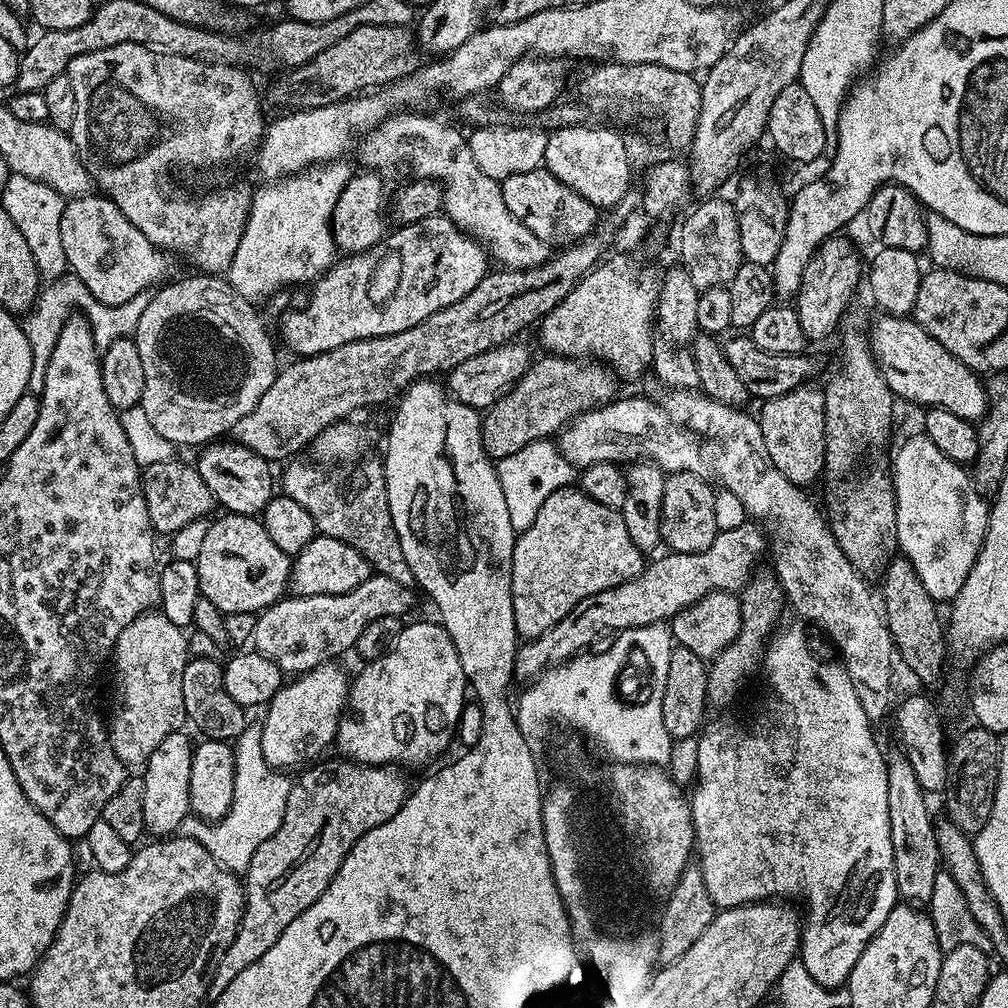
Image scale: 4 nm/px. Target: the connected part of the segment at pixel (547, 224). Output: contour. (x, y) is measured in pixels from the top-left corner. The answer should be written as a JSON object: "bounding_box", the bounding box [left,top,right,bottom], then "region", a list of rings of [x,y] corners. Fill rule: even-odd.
{"bounding_box":[500,166,598,246],"region":[[[541,166],[534,170],[526,170],[526,174],[510,174],[510,178],[500,181],[502,202],[506,202],[506,210],[526,226],[526,230],[534,230],[538,238],[542,238],[549,246],[567,246],[589,236],[597,227],[598,210],[582,194],[570,190],[547,168]]]}

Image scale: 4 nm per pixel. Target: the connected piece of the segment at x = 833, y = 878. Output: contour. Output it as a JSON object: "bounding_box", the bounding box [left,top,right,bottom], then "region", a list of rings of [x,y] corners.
{"bounding_box":[690,622,898,989],"region":[[[804,622],[799,623],[785,623],[767,641],[762,657],[762,668],[768,671],[769,692],[769,696],[764,700],[764,713],[752,725],[735,724],[732,720],[716,720],[712,725],[709,723],[695,741],[696,789],[690,792],[692,825],[696,835],[694,852],[698,860],[700,856],[698,867],[706,890],[716,903],[717,909],[737,908],[743,904],[764,902],[769,898],[787,898],[792,902],[801,900],[804,908],[802,907],[802,935],[798,958],[805,964],[815,982],[824,988],[839,989],[847,985],[850,970],[854,970],[854,962],[862,958],[862,950],[866,950],[868,943],[876,937],[882,922],[886,922],[890,910],[894,910],[898,902],[894,878],[894,842],[890,838],[888,761],[885,753],[880,753],[880,748],[876,745],[876,736],[872,733],[873,721],[868,719],[866,710],[862,710],[862,702],[858,702],[854,682],[844,669],[843,663],[833,655],[825,637],[815,627]]]}

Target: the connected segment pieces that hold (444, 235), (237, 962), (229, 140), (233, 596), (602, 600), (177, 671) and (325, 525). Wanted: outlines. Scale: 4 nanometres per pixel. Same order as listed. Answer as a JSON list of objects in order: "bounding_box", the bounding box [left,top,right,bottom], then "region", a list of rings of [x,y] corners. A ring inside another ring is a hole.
[{"bounding_box":[280,214,490,357],"region":[[[437,214],[413,224],[393,227],[373,248],[337,259],[332,267],[311,285],[312,297],[304,308],[288,312],[280,320],[280,336],[297,357],[317,356],[346,342],[378,338],[410,330],[430,314],[466,298],[490,271],[490,256],[483,244],[462,231],[450,217]]]},{"bounding_box":[210,758,410,994],"region":[[[343,758],[335,759],[321,759],[305,767],[299,773],[300,777],[295,777],[290,798],[286,802],[282,826],[278,826],[278,830],[274,830],[274,834],[270,834],[270,838],[266,838],[266,842],[262,842],[262,846],[254,850],[254,858],[250,858],[250,866],[242,880],[244,913],[240,919],[240,928],[236,932],[234,942],[230,942],[230,946],[214,965],[210,976],[210,988],[213,993],[219,994],[226,990],[226,986],[230,986],[230,982],[234,982],[234,978],[238,978],[242,970],[246,970],[246,966],[254,966],[254,962],[258,962],[258,958],[262,958],[262,954],[266,954],[266,950],[270,950],[270,946],[274,946],[274,942],[282,938],[286,926],[290,926],[294,918],[298,918],[310,906],[314,906],[314,902],[318,902],[326,886],[330,886],[334,874],[338,874],[346,854],[350,854],[358,838],[382,826],[382,822],[394,818],[394,814],[398,814],[398,810],[407,800],[410,783],[408,784],[407,778],[403,776],[405,773],[399,767],[354,764]]]},{"bounding_box":[66,42,266,274],"region":[[[122,42],[118,46],[106,46],[102,50],[94,50],[90,54],[78,54],[78,58],[74,58],[68,64],[66,73],[70,78],[70,83],[74,85],[76,108],[78,109],[70,135],[82,158],[84,169],[92,178],[93,185],[119,206],[122,214],[126,214],[126,218],[130,218],[130,222],[134,222],[134,226],[138,226],[138,230],[142,230],[142,234],[146,234],[146,238],[150,238],[150,242],[155,248],[165,254],[171,254],[173,257],[176,255],[181,256],[184,260],[189,260],[196,267],[193,269],[204,274],[227,273],[230,262],[234,262],[234,253],[238,250],[238,242],[242,240],[244,227],[248,221],[248,212],[252,208],[252,196],[244,193],[240,188],[220,188],[217,192],[206,193],[205,196],[183,196],[182,193],[172,189],[172,184],[168,181],[168,172],[174,171],[175,168],[216,168],[219,164],[226,163],[227,160],[238,159],[243,152],[251,153],[259,145],[266,127],[265,105],[262,103],[262,92],[256,89],[255,82],[244,72],[247,71],[243,67],[234,64],[206,64],[203,60],[180,58],[156,52],[153,48],[147,48],[134,42]]]},{"bounding_box":[194,515,292,614],"region":[[[221,515],[221,520],[212,520],[206,530],[206,539],[202,542],[202,550],[198,550],[198,558],[194,561],[200,595],[205,600],[214,602],[222,613],[250,612],[259,614],[271,604],[285,595],[286,585],[292,575],[292,560],[274,542],[270,542],[270,534],[266,534],[263,523],[254,516]]]},{"bounding_box":[514,522,764,682],"region":[[[752,522],[744,523],[725,532],[717,531],[714,542],[706,546],[706,550],[697,552],[669,551],[661,560],[645,563],[634,578],[614,586],[610,590],[602,590],[598,594],[590,594],[590,598],[582,598],[562,622],[550,626],[546,634],[521,643],[516,649],[514,676],[517,681],[531,682],[552,667],[562,664],[573,656],[579,655],[591,640],[599,638],[603,632],[619,634],[626,628],[637,628],[661,622],[671,621],[686,606],[698,602],[711,592],[739,593],[744,585],[752,579],[756,563],[764,552],[764,536]]]},{"bounding_box":[106,610,189,770],"region":[[[159,610],[143,612],[130,622],[130,626],[126,626],[126,630],[122,630],[122,634],[118,634],[116,647],[110,653],[111,663],[116,663],[116,697],[112,700],[112,717],[107,717],[106,727],[114,754],[118,754],[120,761],[129,769],[136,770],[147,764],[150,754],[158,750],[158,742],[162,742],[162,738],[185,727],[188,715],[186,702],[182,702],[182,670],[189,659],[185,629],[174,626],[174,622]]]},{"bounding_box":[278,458,410,581],"region":[[[296,458],[283,465],[284,473],[278,476],[279,487],[280,484],[284,487],[281,488],[283,495],[294,498],[298,506],[304,507],[309,512],[310,518],[314,518],[319,535],[338,538],[354,546],[354,550],[362,553],[379,575],[407,581],[410,573],[402,558],[402,546],[398,542],[398,534],[390,518],[383,463],[366,465],[364,489],[354,493],[353,496],[343,496],[339,486],[323,472],[325,469],[319,463],[307,464],[300,459],[304,458]]]}]

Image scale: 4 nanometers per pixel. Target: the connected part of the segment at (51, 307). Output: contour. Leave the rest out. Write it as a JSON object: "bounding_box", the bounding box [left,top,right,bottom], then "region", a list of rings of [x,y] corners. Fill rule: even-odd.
{"bounding_box":[22,274,147,394],"region":[[[65,274],[56,280],[49,281],[22,320],[26,342],[30,342],[30,354],[32,355],[28,392],[39,394],[43,390],[46,362],[50,362],[50,354],[54,354],[54,342],[58,342],[58,338],[62,334],[62,326],[66,326],[69,316],[77,310],[83,310],[86,313],[88,325],[92,327],[92,337],[96,339],[96,347],[103,350],[115,340],[123,340],[135,333],[138,318],[142,318],[142,310],[146,310],[147,305],[147,295],[135,296],[130,298],[130,302],[122,302],[118,306],[99,304],[97,300],[92,299],[80,279],[71,274]],[[80,308],[85,308],[85,310]]]}

